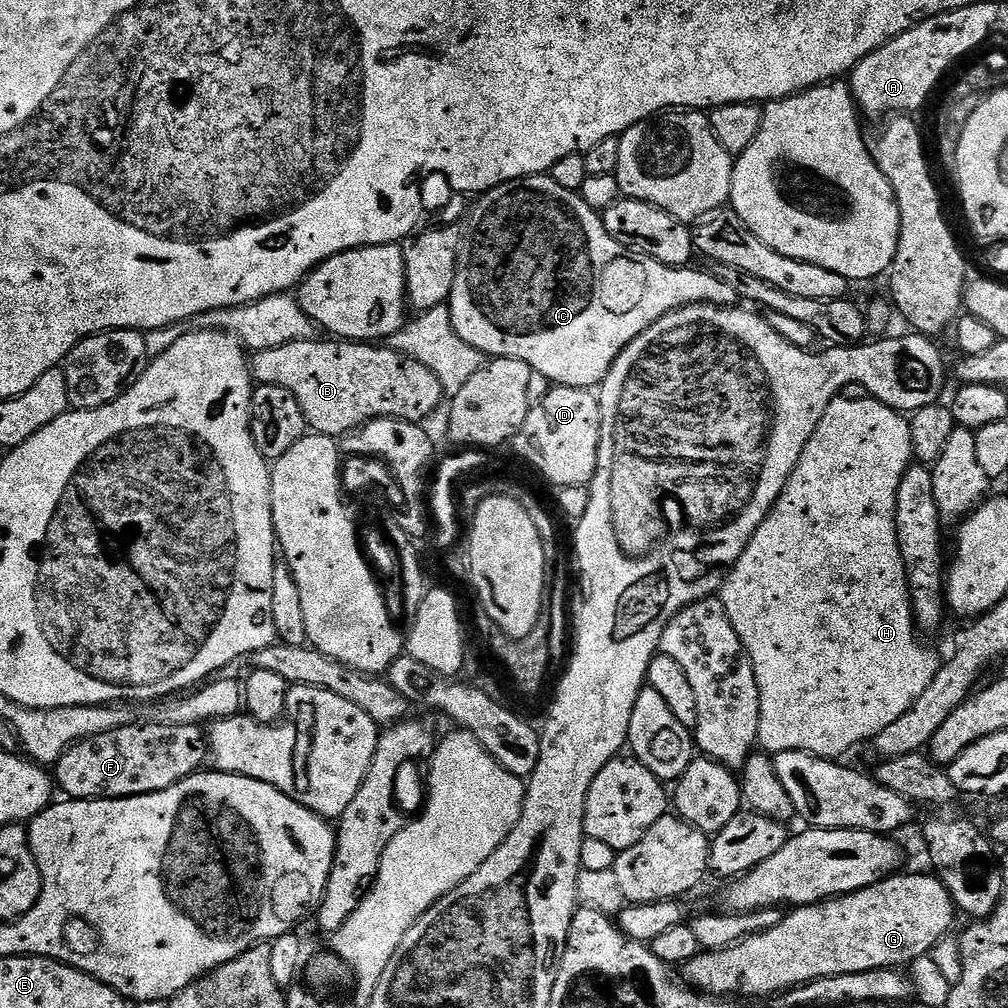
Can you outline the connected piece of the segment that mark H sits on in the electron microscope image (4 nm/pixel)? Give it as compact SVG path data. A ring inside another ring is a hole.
M837 396L830 402L826 414L822 414L822 422L818 422L818 430L806 442L806 450L794 466L794 474L786 482L782 494L770 514L758 526L758 530L750 538L746 550L725 575L719 589L718 599L726 606L726 614L730 618L730 626L734 626L734 634L742 642L750 662L754 666L754 678L760 691L760 739L759 747L765 753L775 754L794 750L808 752L811 756L819 756L822 760L839 761L851 748L859 746L863 740L875 741L886 726L891 726L906 714L922 698L926 686L934 682L942 663L926 645L920 641L916 616L912 613L912 595L908 589L908 571L902 562L902 550L896 537L896 503L898 502L898 486L902 482L902 474L914 463L912 443L910 442L910 426L908 420L899 412L895 412L882 401L869 398L862 402L850 402L849 399Z

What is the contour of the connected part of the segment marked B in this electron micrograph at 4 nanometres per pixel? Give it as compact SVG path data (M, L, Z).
M317 338L302 342L286 342L274 350L257 352L251 357L253 381L257 385L282 386L294 394L309 429L313 433L333 438L343 438L349 432L370 420L394 418L413 422L427 421L427 416L445 399L443 386L430 370L416 360L374 342L357 342L339 338Z

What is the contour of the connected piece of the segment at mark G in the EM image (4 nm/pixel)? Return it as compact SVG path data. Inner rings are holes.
M912 872L909 876L905 874L893 874L885 880L880 880L874 886L863 888L857 892L851 892L845 896L838 896L831 900L822 900L818 904L802 904L793 907L791 911L785 915L784 921L778 926L768 928L765 932L756 932L753 936L748 936L744 940L740 940L736 944L731 944L729 948L713 948L711 950L702 950L694 958L690 958L690 962L682 965L682 980L689 989L695 990L705 996L715 996L717 998L733 998L732 996L776 996L788 992L791 988L800 988L804 984L809 984L815 980L822 978L834 978L842 974L858 974L859 972L869 972L870 970L878 970L879 968L891 968L893 970L903 969L910 966L918 958L929 955L931 950L944 936L949 935L953 931L952 923L958 917L958 909L952 902L952 896L946 890L944 883L934 874L923 876L920 872Z

